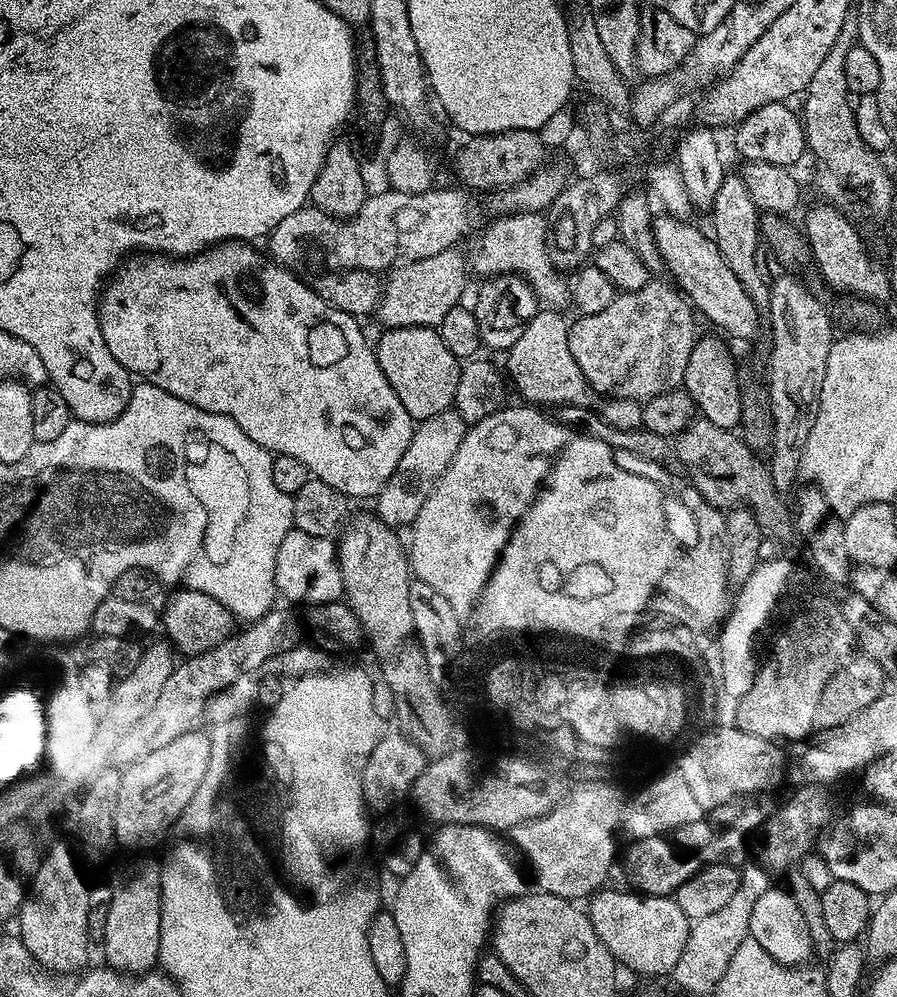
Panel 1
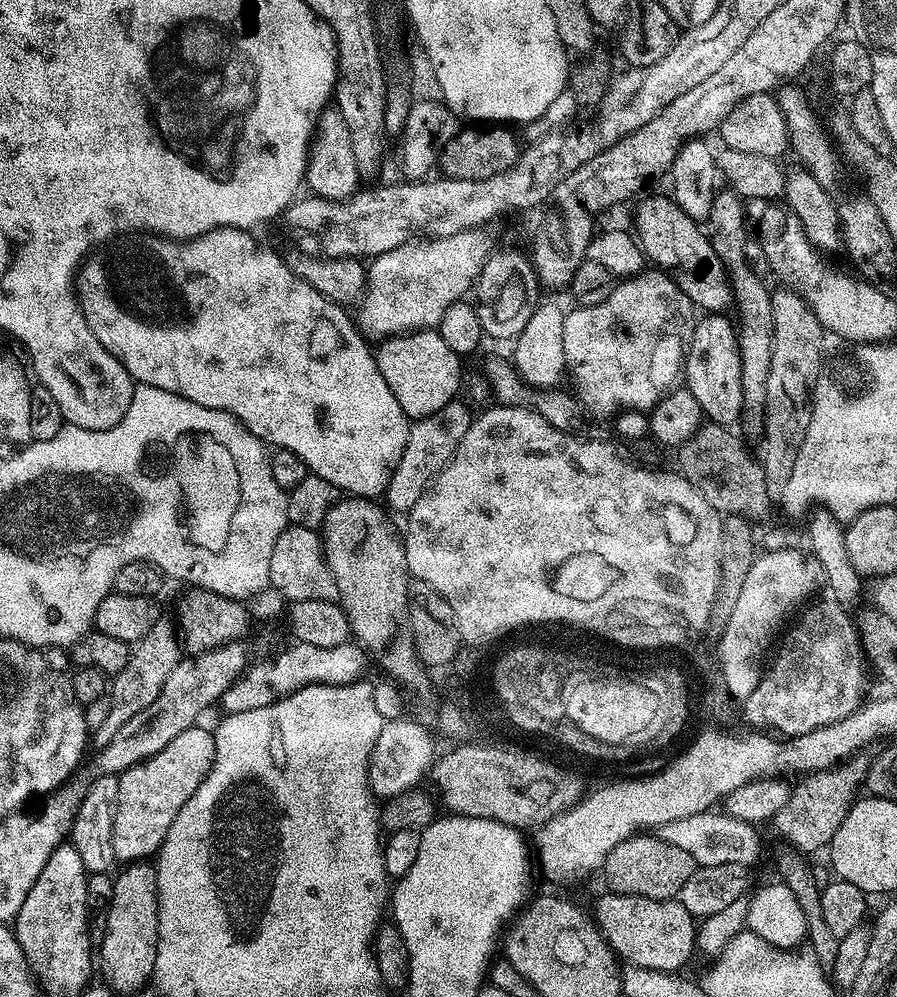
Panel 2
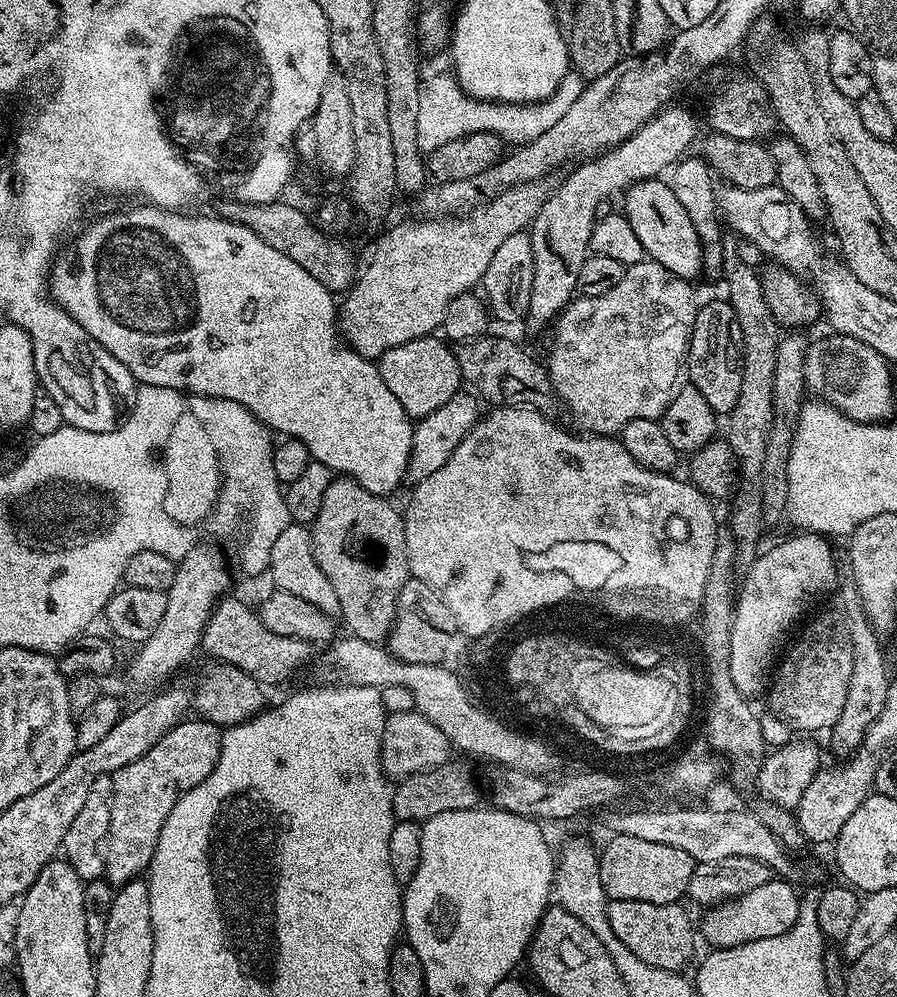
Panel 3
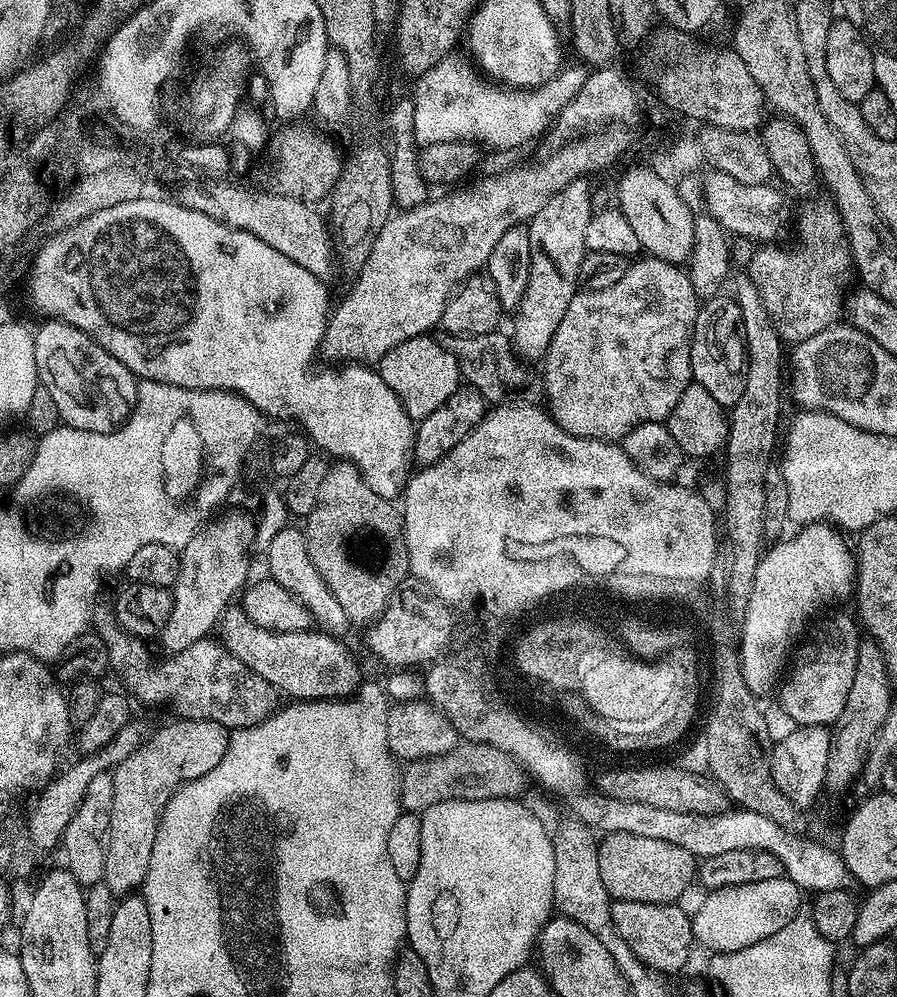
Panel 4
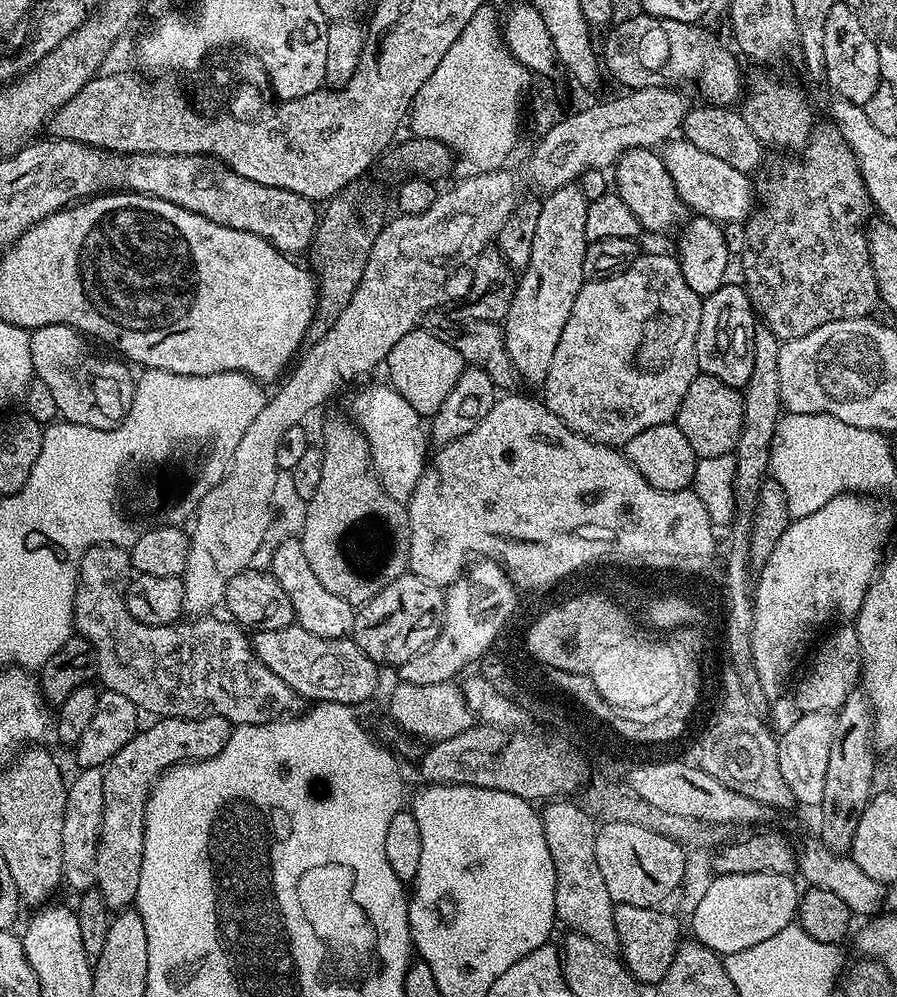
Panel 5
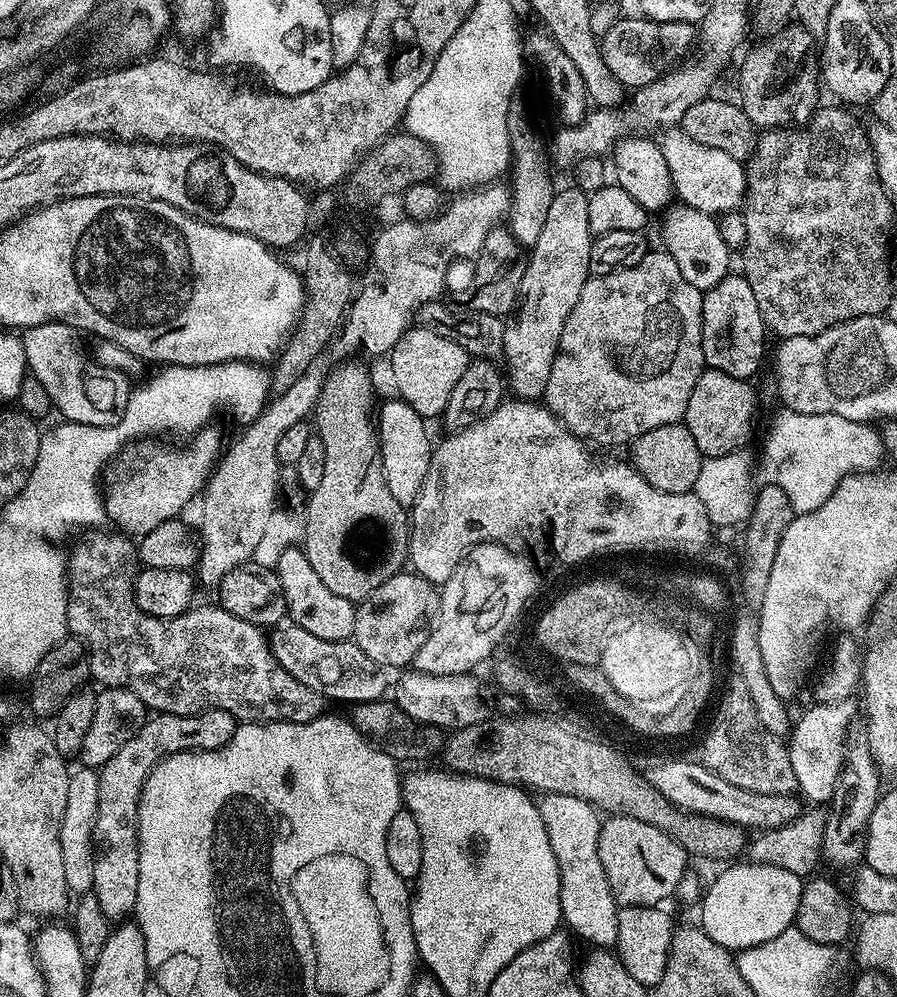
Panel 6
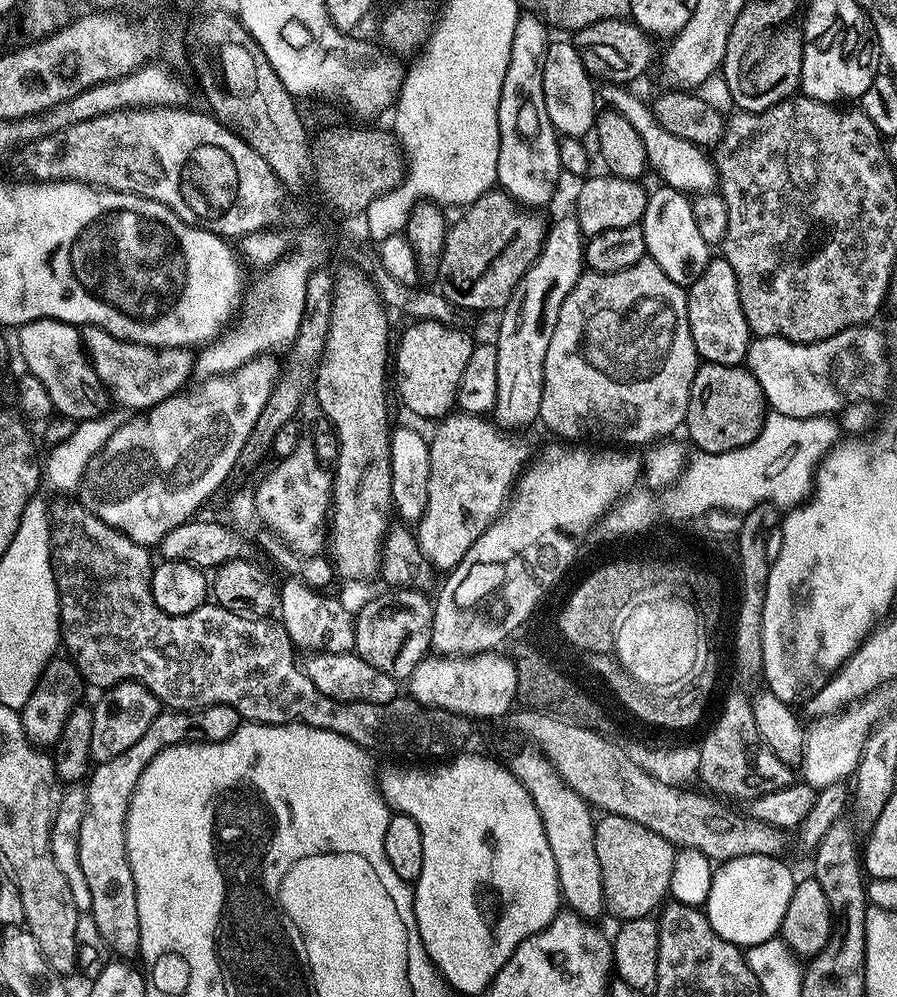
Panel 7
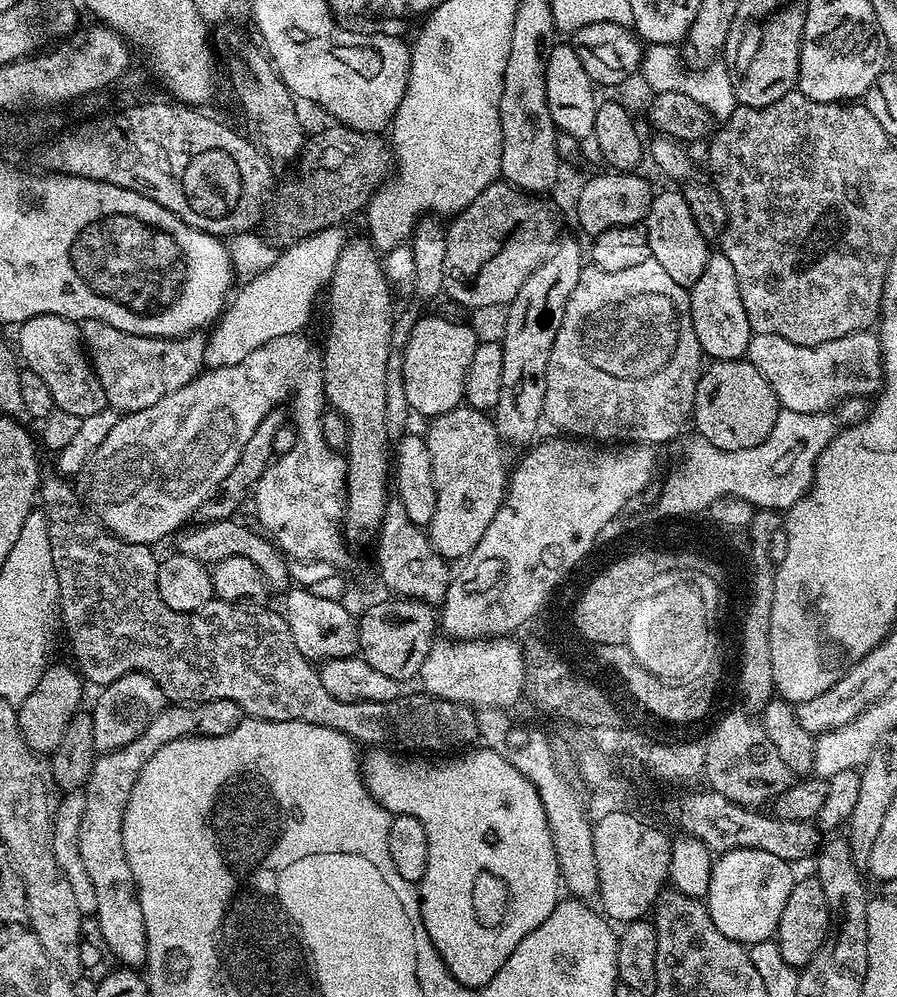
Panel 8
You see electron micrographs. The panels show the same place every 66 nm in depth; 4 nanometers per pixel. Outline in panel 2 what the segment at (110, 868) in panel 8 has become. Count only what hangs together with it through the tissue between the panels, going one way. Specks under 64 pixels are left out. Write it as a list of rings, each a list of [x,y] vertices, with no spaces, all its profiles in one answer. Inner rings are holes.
[[[193,726],[182,730],[170,746],[162,746],[158,754],[146,758],[141,764],[135,764],[133,768],[128,768],[119,775],[118,798],[116,799],[116,809],[114,810],[114,854],[120,862],[144,862],[155,857],[159,852],[174,818],[178,818],[178,810],[190,802],[194,790],[202,786],[206,774],[212,772],[212,763],[216,760],[216,737],[211,731],[208,732],[201,726]]]

